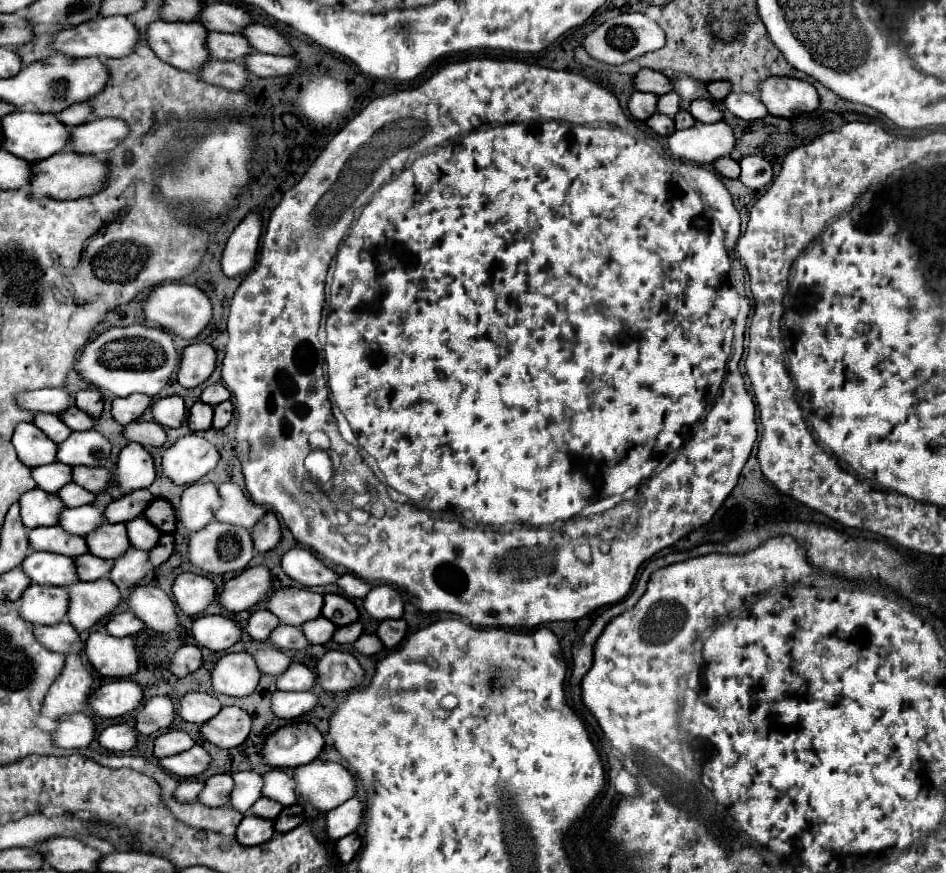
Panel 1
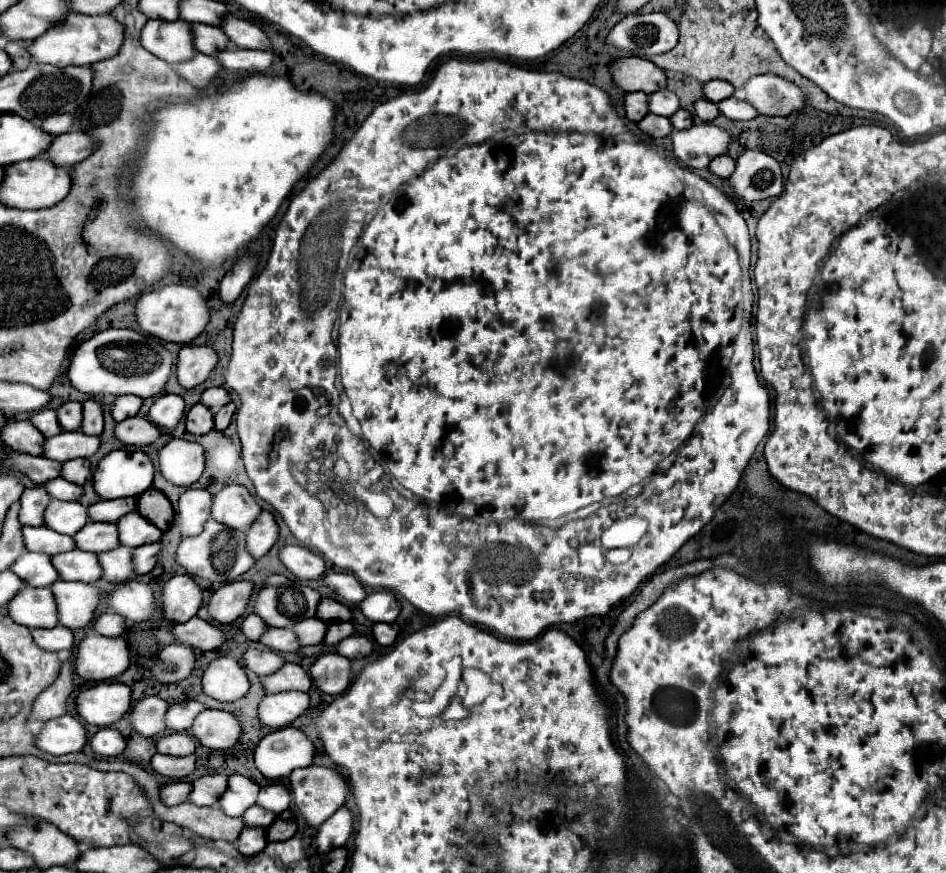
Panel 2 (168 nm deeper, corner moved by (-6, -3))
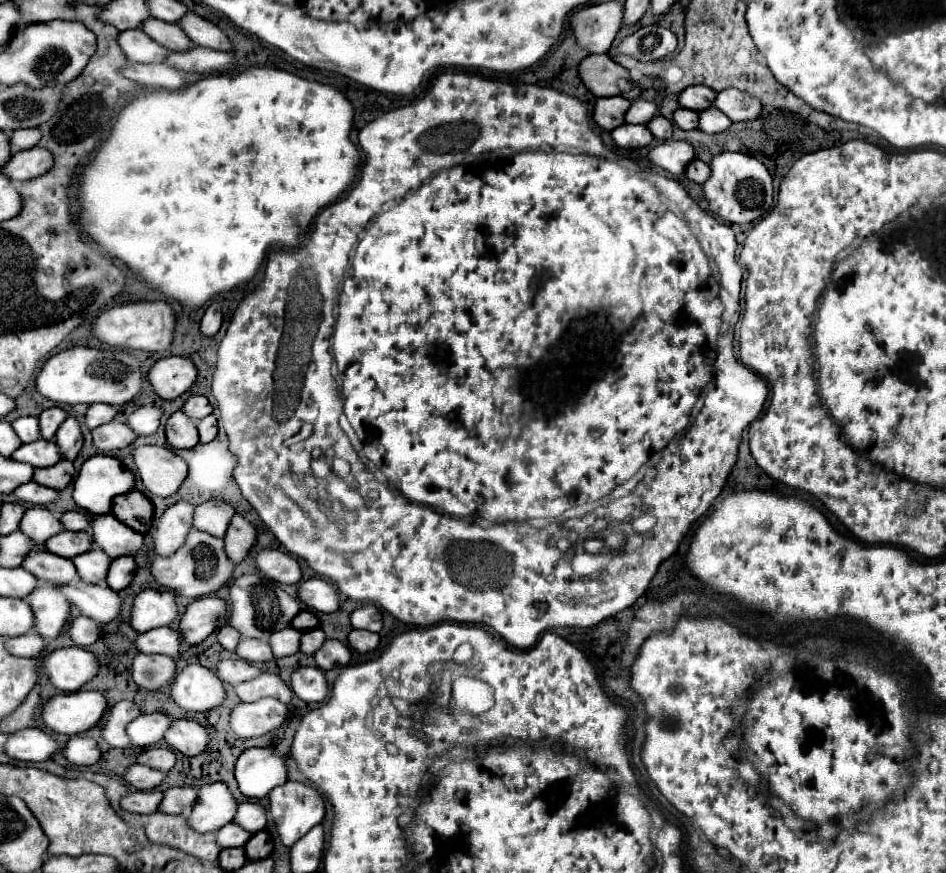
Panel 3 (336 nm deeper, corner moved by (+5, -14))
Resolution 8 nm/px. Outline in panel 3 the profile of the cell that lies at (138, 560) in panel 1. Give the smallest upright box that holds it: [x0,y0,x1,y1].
[73,548,111,586]

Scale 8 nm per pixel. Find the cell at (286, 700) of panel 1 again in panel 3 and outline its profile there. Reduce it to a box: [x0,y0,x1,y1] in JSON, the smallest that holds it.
[229,698,287,738]

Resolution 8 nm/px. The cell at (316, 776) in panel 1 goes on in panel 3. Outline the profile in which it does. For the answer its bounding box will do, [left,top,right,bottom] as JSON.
[269,782,325,846]

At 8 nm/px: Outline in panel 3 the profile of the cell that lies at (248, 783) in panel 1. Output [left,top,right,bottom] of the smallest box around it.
[187,782,239,832]

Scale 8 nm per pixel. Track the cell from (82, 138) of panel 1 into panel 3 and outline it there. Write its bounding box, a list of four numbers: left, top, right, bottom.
[1,146,53,182]

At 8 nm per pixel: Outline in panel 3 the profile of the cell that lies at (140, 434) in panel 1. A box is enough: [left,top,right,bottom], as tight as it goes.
[93,420,137,452]

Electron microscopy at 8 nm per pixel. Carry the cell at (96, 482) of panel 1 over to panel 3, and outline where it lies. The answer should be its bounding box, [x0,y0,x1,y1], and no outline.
[33,460,75,490]

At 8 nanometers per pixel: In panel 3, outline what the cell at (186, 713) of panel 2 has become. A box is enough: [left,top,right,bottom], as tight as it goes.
[127,714,173,746]

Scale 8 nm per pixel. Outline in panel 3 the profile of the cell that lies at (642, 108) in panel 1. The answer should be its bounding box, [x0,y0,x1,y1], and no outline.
[593,96,631,130]

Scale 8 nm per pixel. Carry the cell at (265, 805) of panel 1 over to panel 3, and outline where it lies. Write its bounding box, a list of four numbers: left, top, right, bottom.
[217,822,251,848]

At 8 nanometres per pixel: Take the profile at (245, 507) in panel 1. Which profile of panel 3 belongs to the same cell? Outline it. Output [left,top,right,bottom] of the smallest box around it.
[193,500,235,538]

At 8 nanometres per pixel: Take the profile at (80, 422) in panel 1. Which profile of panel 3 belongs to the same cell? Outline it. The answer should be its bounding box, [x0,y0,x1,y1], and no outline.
[39,408,67,440]

